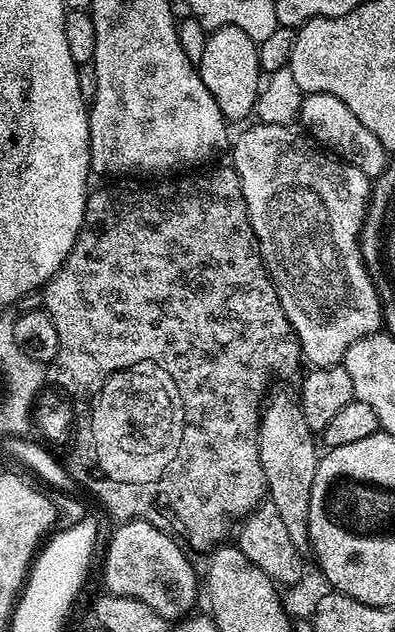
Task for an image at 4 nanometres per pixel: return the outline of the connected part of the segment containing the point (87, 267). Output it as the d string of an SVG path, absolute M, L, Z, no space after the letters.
M209 166L204 170L194 171L192 174L178 175L170 179L173 180L170 184L161 184L158 188L133 188L130 192L120 192L117 188L101 188L98 192L97 189L90 191L85 202L83 226L75 238L71 254L67 254L63 266L59 266L57 273L49 279L49 283L43 289L43 295L45 295L43 311L51 318L51 322L55 322L55 334L59 334L59 350L52 362L52 367L57 368L57 380L61 383L60 391L73 405L74 428L79 436L79 446L77 446L79 450L75 452L75 462L81 468L93 466L93 464L97 468L99 466L103 468L97 450L95 429L95 414L101 414L101 398L117 398L117 410L131 410L129 428L139 426L139 416L153 416L153 404L157 404L159 410L163 410L161 406L175 404L175 408L169 408L169 410L185 410L189 420L195 416L193 422L187 426L185 436L181 436L181 438L195 440L195 442L175 446L175 450L195 450L195 454L173 454L171 460L167 462L165 478L158 481L158 492L155 492L154 483L146 484L143 488L144 495L149 497L156 495L162 504L170 503L174 507L175 514L181 522L186 524L186 531L189 532L189 537L184 543L194 553L195 551L208 553L214 545L228 537L225 535L229 531L230 533L234 531L238 521L248 516L266 499L265 471L259 462L259 426L263 401L266 399L265 391L268 390L273 376L295 375L296 377L297 367L303 364L301 343L298 342L293 332L291 322L279 302L279 294L275 290L273 280L269 277L268 270L265 269L265 263L261 257L261 246L257 243L247 214L247 202L243 198L239 174L231 166L213 167Z

